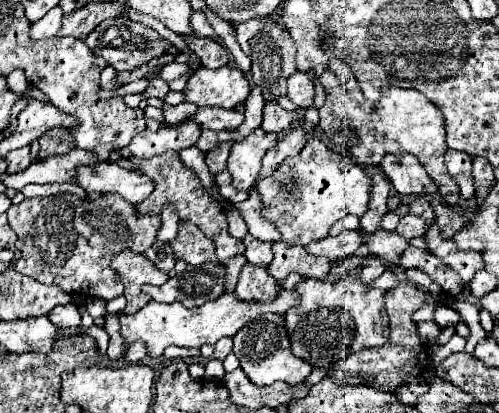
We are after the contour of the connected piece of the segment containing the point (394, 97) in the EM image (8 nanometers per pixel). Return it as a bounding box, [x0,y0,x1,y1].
[318,71,460,205]

